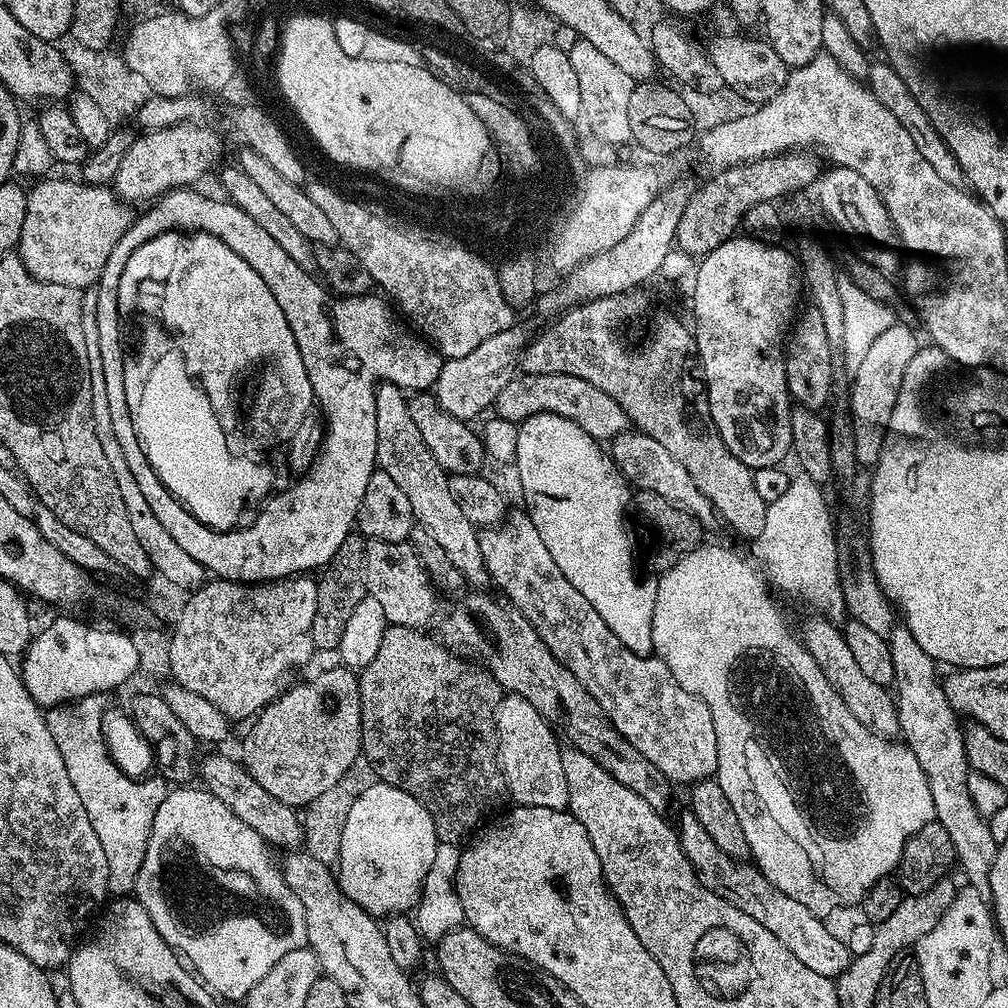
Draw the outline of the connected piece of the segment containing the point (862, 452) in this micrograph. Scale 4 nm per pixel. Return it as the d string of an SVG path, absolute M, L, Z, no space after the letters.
M903 322L892 324L870 345L862 362L851 373L852 393L848 396L850 423L854 430L854 454L857 465L875 466L880 463L882 446L888 438L888 423L896 410L896 399L904 387L906 366L918 347L912 328Z

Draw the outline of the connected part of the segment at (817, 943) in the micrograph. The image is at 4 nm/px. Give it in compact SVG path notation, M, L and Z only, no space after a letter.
M684 810L678 823L678 835L680 845L686 854L686 858L691 862L692 869L698 874L698 878L708 888L716 889L716 893L722 898L726 898L742 914L750 914L754 922L762 922L798 962L803 962L809 970L814 970L823 976L833 978L841 976L848 970L850 963L850 953L848 945L843 939L840 940L827 928L825 921L819 916L815 916L802 902L794 902L790 894L782 894L774 882L770 882L761 874L755 866L748 862L741 862L722 854L718 850L718 845L706 830L698 822L698 818L691 810Z

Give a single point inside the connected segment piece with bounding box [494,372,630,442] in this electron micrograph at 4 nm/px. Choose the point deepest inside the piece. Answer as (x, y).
(524, 395)

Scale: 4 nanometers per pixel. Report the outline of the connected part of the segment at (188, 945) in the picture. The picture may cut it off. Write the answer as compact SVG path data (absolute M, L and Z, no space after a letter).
M203 786L192 787L173 787L164 797L162 806L158 806L158 814L154 814L154 826L150 830L146 858L142 858L142 870L138 870L134 896L150 914L150 922L154 922L158 934L162 934L166 943L176 949L177 953L187 961L191 971L217 997L223 998L225 1001L228 999L240 1002L255 984L262 982L262 978L266 978L266 974L270 974L270 970L278 962L278 958L282 958L282 954L290 954L290 950L298 950L307 945L308 935L306 934L304 907L302 902L298 902L298 894L294 894L294 890L290 890L290 886L284 881L284 873L278 867L277 861L276 864L272 861L272 856L268 853L270 851L268 841L261 838L254 830L250 830L250 826L246 826L246 822L242 822L242 818L238 818L238 814L234 814L234 810L230 810L230 806L226 806L226 802L222 802L222 798L218 798Z

